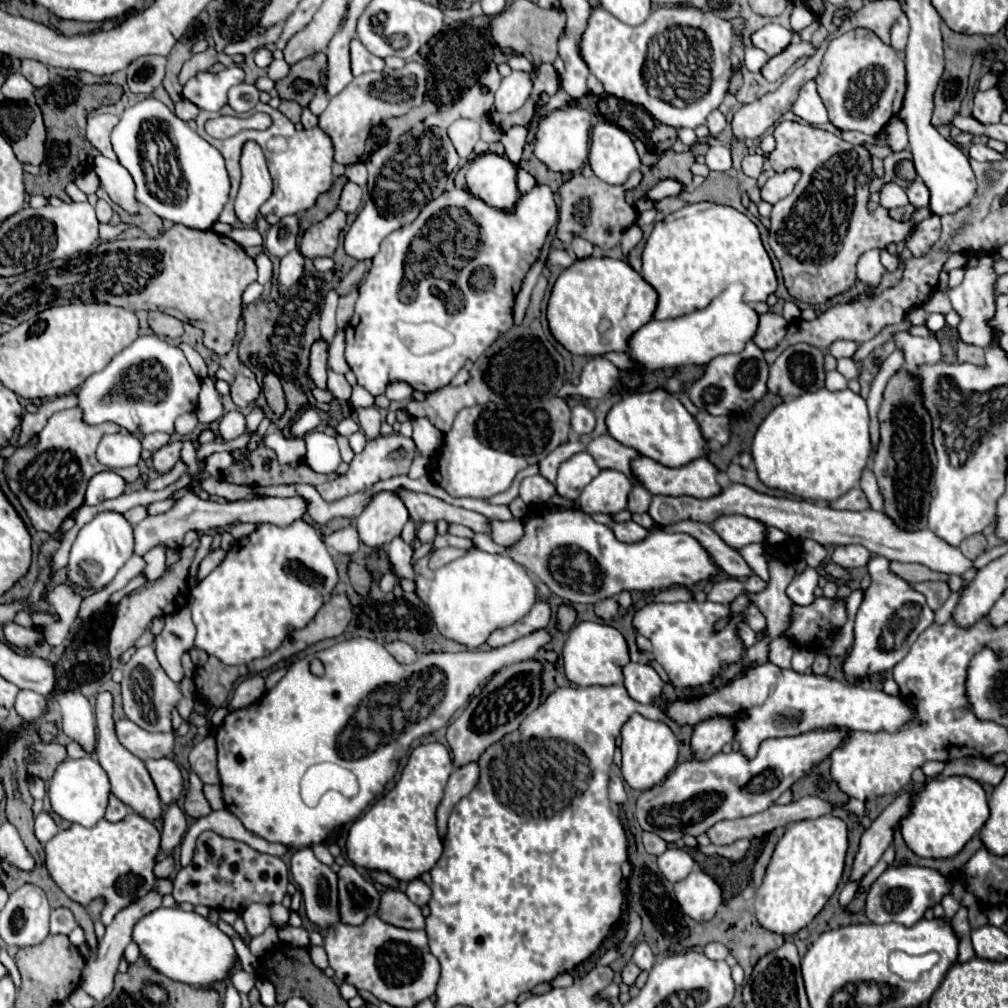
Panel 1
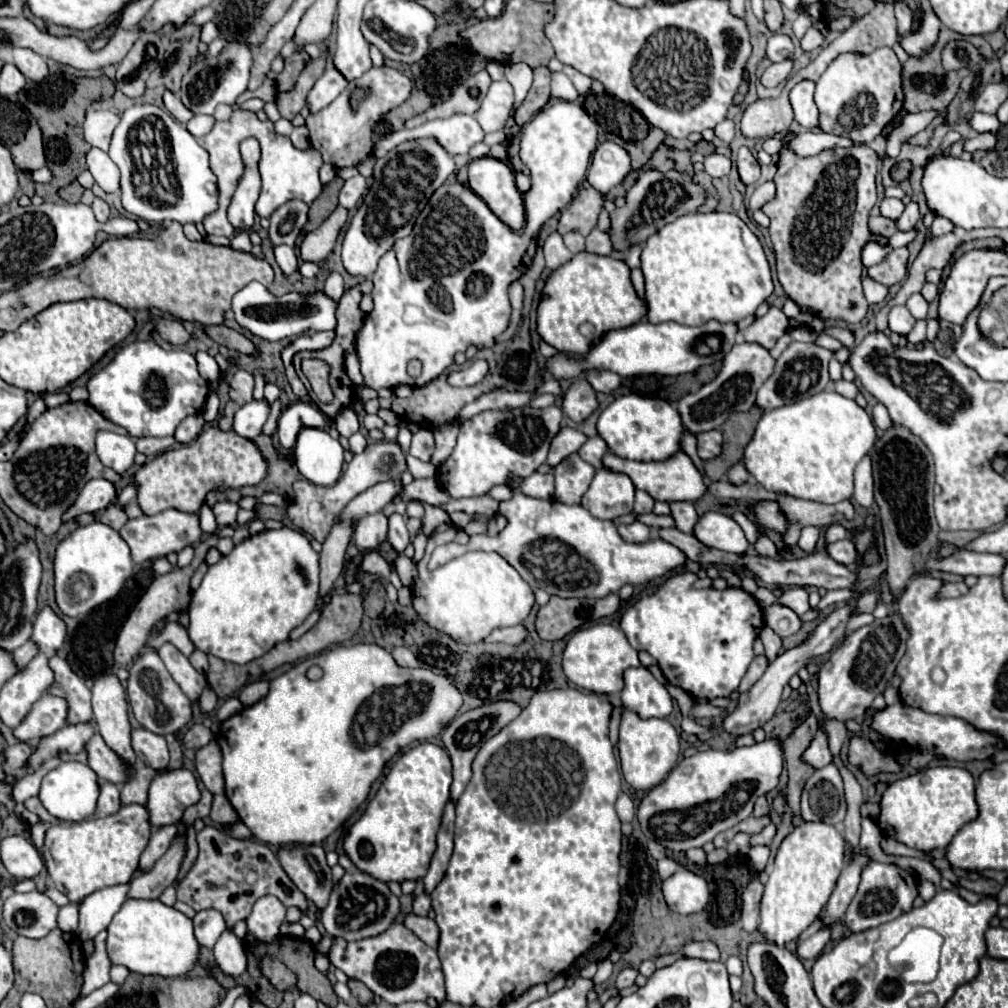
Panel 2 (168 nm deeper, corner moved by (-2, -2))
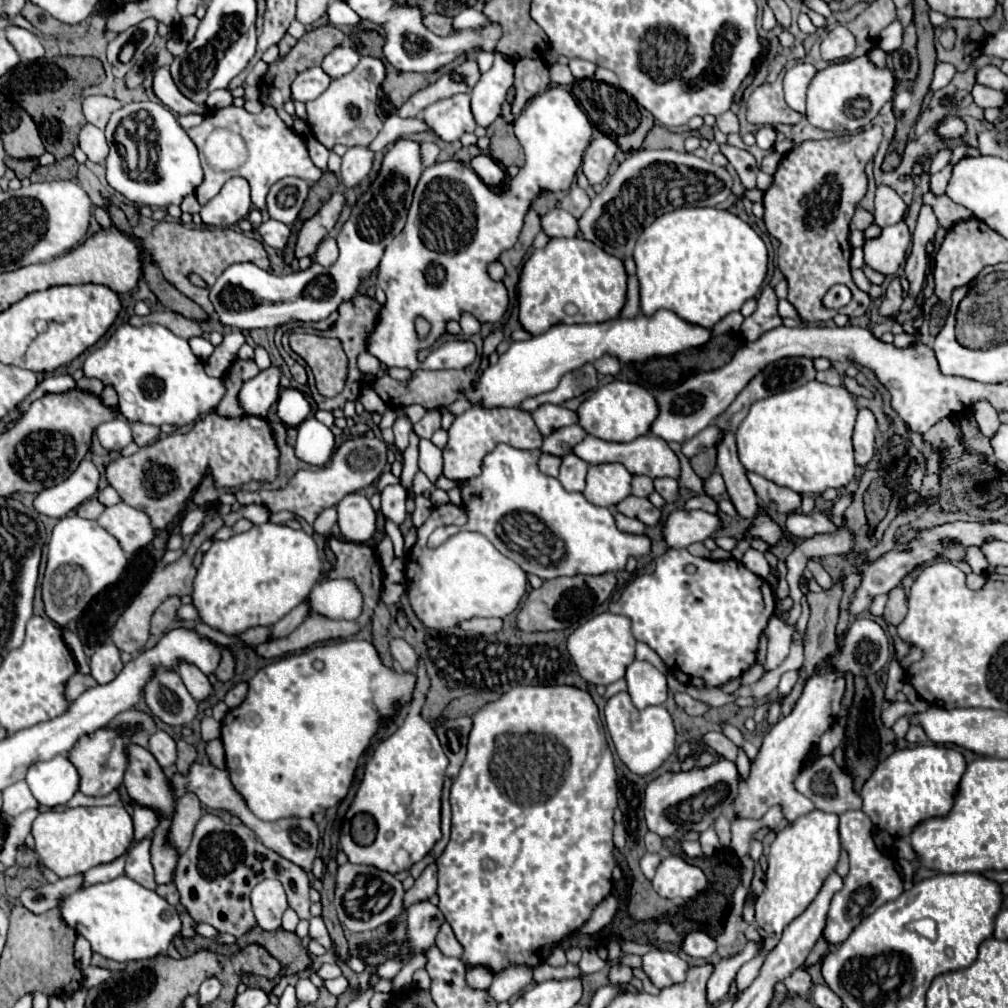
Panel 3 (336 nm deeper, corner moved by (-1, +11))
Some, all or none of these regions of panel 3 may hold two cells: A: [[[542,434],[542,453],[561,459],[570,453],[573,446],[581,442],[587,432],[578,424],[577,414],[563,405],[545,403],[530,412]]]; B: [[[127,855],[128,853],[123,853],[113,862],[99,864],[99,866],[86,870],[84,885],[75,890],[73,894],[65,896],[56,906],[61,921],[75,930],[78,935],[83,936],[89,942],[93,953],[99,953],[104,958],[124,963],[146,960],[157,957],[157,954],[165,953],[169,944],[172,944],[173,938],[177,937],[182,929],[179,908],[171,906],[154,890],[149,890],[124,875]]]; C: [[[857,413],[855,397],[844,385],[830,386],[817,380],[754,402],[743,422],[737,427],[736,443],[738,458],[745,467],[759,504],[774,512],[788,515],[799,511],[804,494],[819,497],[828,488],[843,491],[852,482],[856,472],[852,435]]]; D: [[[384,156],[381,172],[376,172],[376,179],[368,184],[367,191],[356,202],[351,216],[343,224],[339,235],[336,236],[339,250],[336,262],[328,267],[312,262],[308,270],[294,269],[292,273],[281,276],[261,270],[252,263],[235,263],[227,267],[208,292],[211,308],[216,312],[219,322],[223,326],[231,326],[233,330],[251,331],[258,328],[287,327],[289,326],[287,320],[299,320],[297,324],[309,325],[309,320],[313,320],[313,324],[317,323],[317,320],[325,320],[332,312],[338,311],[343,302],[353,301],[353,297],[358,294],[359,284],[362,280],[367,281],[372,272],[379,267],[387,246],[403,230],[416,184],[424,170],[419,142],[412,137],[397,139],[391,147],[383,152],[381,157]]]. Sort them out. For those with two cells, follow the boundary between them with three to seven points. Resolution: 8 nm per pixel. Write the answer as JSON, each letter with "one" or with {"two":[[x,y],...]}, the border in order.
{"A":{"two":[[577,423],[561,426],[544,437]]},"B":{"two":[[123,875],[117,875],[108,881],[84,885]]},"C":{"two":[[746,471],[759,473],[778,485],[789,487],[801,495]]},"D":"one"}

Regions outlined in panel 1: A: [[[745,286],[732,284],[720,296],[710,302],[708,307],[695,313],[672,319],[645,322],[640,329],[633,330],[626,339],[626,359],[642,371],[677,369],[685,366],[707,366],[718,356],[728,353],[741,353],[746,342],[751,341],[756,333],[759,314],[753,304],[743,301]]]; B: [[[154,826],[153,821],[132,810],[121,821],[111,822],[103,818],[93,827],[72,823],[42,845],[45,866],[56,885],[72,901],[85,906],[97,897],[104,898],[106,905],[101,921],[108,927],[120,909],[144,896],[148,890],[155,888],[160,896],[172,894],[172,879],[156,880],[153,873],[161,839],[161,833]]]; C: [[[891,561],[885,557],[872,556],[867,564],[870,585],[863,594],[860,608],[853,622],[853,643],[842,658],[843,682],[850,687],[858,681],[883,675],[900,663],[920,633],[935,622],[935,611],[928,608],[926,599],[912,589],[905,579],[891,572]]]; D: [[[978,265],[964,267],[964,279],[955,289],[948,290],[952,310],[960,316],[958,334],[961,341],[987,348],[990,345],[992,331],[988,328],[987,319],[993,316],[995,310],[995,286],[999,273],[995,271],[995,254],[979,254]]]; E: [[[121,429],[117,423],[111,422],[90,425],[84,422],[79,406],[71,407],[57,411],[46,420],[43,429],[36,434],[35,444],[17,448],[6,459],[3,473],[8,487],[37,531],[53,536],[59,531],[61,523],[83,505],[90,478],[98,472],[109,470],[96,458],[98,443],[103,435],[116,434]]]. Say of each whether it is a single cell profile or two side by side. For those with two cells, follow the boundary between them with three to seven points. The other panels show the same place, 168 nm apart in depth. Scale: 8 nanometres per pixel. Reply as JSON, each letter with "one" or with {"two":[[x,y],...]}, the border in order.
{"A":"one","B":"one","C":"one","D":"one","E":"one"}

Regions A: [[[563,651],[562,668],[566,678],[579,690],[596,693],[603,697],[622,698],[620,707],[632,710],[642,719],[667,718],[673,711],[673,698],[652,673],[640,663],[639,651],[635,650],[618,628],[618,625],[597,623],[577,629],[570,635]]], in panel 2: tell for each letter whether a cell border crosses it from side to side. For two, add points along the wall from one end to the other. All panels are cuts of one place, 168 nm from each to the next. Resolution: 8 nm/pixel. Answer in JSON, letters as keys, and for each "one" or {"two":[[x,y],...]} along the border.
{"A":{"two":[[641,666],[628,667],[623,672],[623,686],[619,696]]}}

